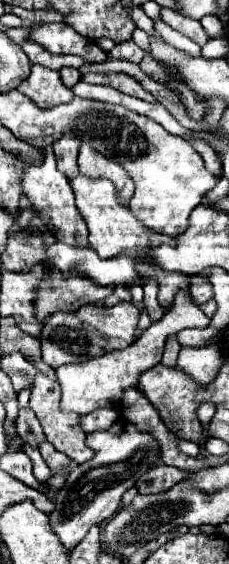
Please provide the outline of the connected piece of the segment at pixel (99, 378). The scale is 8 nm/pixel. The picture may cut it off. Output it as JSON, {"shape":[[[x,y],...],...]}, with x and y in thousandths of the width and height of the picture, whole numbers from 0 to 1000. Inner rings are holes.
{"shape":[[[777,516],[760,527],[760,537],[742,544],[742,551],[681,573],[664,573],[664,580],[646,580],[603,605],[585,605],[576,612],[559,612],[550,619],[515,619],[515,622],[480,622],[463,629],[437,633],[402,633],[384,640],[358,644],[306,644],[306,647],[271,647],[245,654],[245,672],[262,676],[271,686],[271,711],[262,711],[262,725],[271,729],[323,729],[349,736],[402,732],[419,725],[445,722],[515,722],[524,718],[524,704],[533,693],[568,683],[603,679],[603,665],[672,647],[699,644],[707,637],[707,615],[725,605],[725,594],[742,598],[742,590],[777,590],[795,583],[891,583],[917,576],[917,562],[891,559],[873,551],[865,541],[838,537],[821,516]]]}

